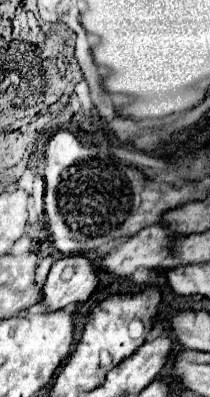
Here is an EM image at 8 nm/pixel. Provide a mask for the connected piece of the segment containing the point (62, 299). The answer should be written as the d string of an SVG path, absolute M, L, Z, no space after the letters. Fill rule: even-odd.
M84 254L60 258L44 284L44 304L50 310L64 308L74 302L84 302L98 286L98 266Z

